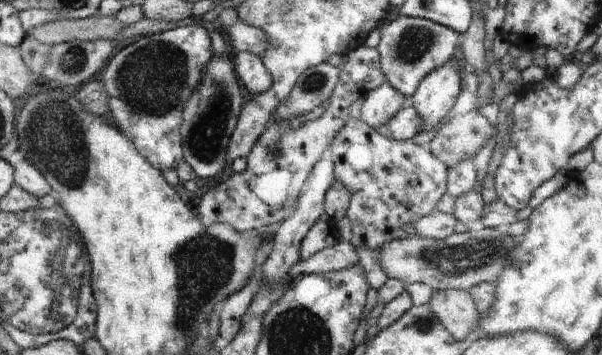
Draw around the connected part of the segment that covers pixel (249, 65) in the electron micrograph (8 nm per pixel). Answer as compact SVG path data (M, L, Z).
M232 51L234 71L251 95L267 92L272 85L270 72L260 56L247 51Z

